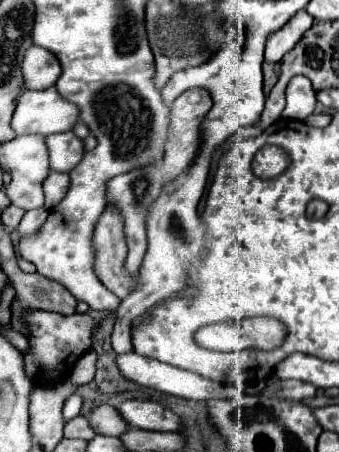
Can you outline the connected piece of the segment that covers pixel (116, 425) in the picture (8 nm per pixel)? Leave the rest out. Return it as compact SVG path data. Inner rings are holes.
M102 403L102 405L98 405L96 409L92 409L90 411L90 425L92 425L92 429L96 431L96 433L100 433L100 435L120 435L124 429L128 429L128 425L126 425L126 421L118 415L118 411L112 407L112 405L108 405L108 403Z

